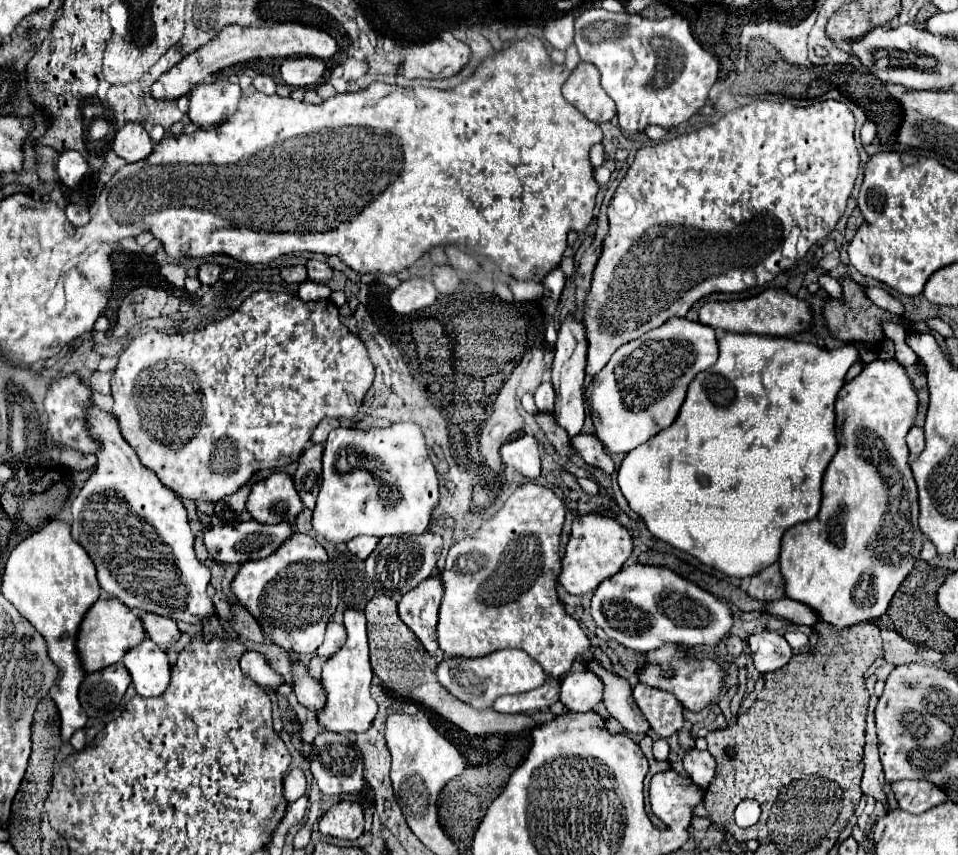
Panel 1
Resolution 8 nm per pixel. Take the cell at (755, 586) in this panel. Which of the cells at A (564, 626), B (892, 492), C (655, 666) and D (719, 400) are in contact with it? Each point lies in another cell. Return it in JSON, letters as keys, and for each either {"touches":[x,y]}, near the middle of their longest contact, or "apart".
{"A":"apart","B":{"touches":[782,578]},"C":"apart","D":{"touches":[764,568]}}

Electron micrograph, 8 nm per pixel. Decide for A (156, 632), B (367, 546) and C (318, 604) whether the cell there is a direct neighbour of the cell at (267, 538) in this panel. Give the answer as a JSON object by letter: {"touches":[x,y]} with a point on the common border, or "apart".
{"A":"apart","B":"apart","C":{"touches":[271,553]}}

